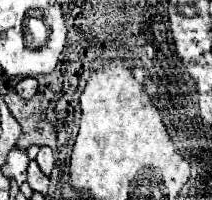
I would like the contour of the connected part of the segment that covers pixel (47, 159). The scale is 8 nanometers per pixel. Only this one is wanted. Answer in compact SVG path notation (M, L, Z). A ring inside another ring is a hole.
M43 145L43 147L39 149L39 153L37 153L37 159L35 159L35 161L39 163L41 171L43 171L45 175L49 175L49 173L51 173L51 169L53 169L53 163L55 163L55 157L53 157L51 147Z

